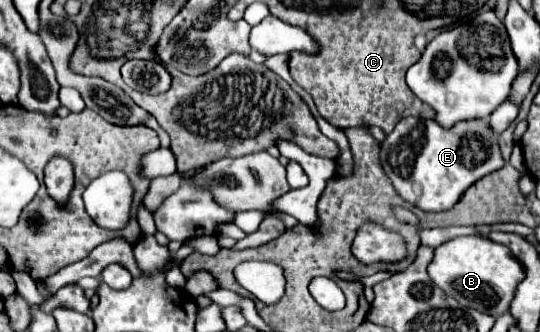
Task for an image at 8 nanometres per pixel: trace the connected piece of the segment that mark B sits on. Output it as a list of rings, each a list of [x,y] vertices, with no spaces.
[[[460,236],[436,248],[434,260],[428,266],[430,278],[456,298],[462,306],[474,306],[492,316],[502,316],[510,310],[516,286],[524,280],[524,268],[514,258],[508,246],[490,242],[482,236]]]

